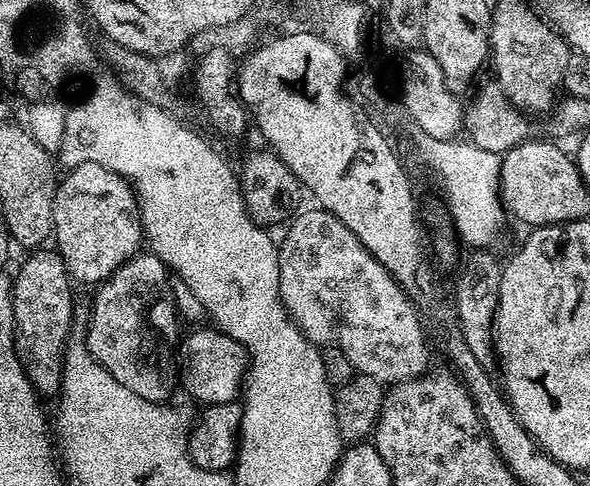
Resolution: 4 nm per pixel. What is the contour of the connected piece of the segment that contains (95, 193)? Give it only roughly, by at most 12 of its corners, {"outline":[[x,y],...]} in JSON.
{"outline":[[69,168],[52,239],[71,280],[101,285],[139,254],[130,182]]}

